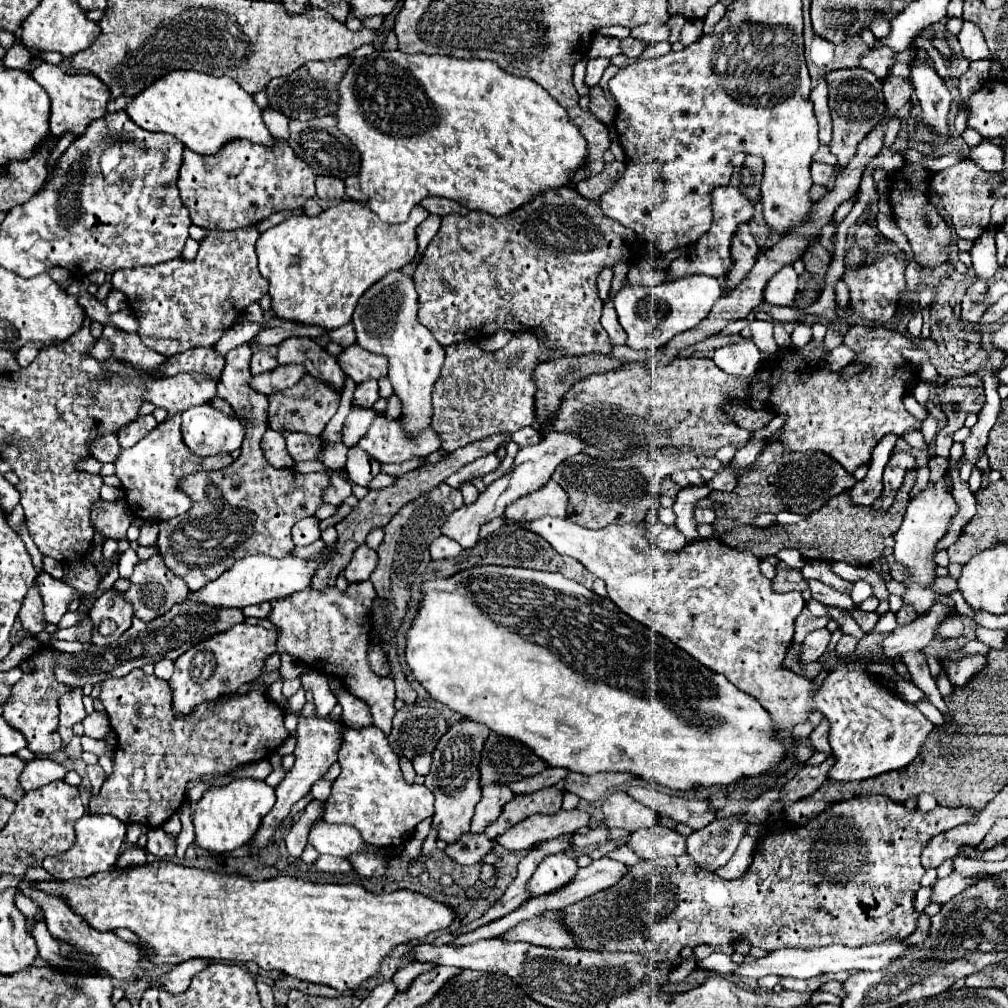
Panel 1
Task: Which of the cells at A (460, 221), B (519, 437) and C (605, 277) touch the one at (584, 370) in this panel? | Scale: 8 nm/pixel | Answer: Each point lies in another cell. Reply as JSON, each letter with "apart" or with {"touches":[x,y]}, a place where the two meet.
{"A":{"touches":[583,355]},"B":{"touches":[538,430]},"C":"apart"}

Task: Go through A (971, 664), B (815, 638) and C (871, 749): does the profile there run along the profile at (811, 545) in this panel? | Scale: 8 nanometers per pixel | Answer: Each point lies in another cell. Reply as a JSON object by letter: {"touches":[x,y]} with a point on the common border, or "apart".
{"A":"apart","B":"apart","C":{"touches":[740,548]}}

